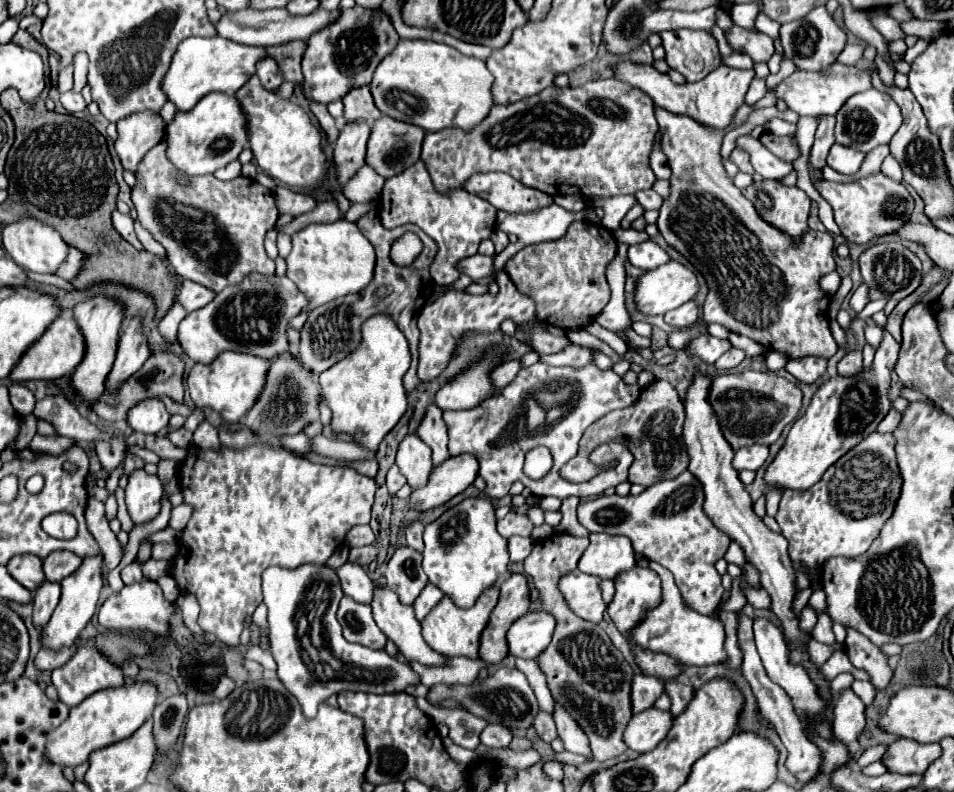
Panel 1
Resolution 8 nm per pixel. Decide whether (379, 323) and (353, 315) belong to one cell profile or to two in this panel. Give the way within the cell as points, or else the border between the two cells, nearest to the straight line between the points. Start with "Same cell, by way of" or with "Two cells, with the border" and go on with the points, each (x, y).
Two cells, with the border (358, 346), (361, 340), (362, 324), (368, 318), (374, 316), (374, 314), (379, 314), (380, 312), (390, 315), (405, 335)

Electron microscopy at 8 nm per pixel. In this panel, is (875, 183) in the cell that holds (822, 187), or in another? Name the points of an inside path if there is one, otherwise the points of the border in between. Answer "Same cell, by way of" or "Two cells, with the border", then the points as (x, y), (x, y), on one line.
Same cell, by way of (842, 201), (871, 195)

